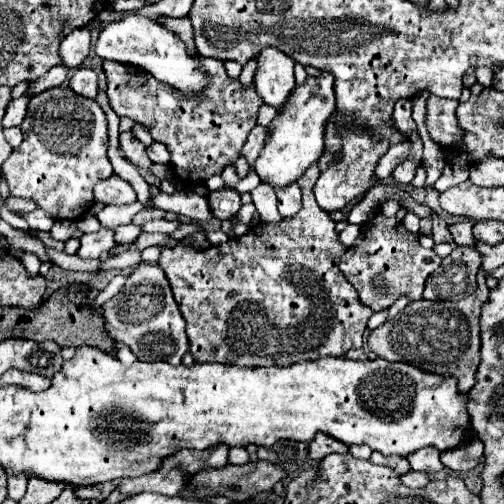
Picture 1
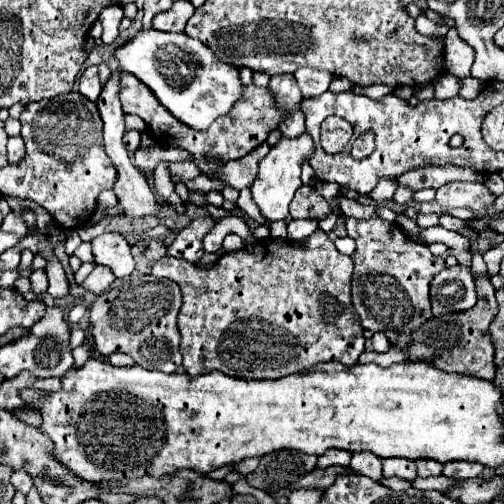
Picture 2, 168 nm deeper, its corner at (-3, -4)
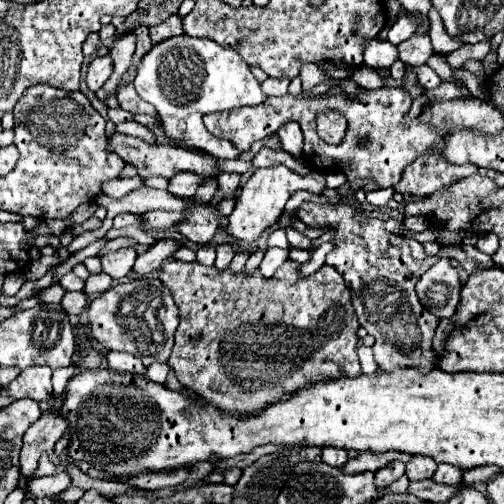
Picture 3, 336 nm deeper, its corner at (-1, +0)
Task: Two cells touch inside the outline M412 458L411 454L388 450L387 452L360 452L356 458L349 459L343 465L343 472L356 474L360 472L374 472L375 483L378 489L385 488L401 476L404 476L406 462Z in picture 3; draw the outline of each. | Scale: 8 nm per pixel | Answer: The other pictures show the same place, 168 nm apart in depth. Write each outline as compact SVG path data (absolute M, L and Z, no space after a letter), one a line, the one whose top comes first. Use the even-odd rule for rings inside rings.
M388 450L387 452L360 452L356 458L349 459L347 464L343 465L343 472L348 474L356 474L360 472L377 472L380 468L384 468L390 462L399 460L400 462L409 462L412 458L411 454L399 452L398 450Z
M394 460L384 466L384 468L380 468L377 472L374 472L375 483L378 485L378 489L385 488L392 484L401 476L404 476L405 473L405 465L406 463L400 462L399 460Z

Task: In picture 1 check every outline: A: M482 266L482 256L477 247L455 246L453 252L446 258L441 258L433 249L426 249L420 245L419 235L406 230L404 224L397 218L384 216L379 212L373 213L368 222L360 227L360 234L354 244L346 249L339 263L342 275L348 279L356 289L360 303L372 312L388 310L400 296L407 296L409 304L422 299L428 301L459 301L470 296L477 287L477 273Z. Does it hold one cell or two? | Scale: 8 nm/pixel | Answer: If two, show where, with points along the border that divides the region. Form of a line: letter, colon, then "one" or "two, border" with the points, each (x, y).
A: two, border (443, 259), (439, 266), (425, 279), (422, 293), (423, 298)

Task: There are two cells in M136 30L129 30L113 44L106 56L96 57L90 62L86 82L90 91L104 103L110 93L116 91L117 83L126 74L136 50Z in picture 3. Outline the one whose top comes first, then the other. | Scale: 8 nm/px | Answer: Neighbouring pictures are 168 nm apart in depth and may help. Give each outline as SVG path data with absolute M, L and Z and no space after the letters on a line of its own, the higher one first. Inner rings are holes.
M132 29L113 44L113 48L111 48L109 55L114 60L114 70L111 73L109 80L106 80L106 84L102 85L102 88L96 92L97 98L101 102L104 103L110 93L117 90L117 83L120 83L120 79L126 74L130 64L132 64L136 43L136 30Z
M109 54L102 58L95 56L88 67L86 85L89 87L90 91L96 93L97 90L102 88L102 85L106 84L106 80L109 80L114 70L114 60Z

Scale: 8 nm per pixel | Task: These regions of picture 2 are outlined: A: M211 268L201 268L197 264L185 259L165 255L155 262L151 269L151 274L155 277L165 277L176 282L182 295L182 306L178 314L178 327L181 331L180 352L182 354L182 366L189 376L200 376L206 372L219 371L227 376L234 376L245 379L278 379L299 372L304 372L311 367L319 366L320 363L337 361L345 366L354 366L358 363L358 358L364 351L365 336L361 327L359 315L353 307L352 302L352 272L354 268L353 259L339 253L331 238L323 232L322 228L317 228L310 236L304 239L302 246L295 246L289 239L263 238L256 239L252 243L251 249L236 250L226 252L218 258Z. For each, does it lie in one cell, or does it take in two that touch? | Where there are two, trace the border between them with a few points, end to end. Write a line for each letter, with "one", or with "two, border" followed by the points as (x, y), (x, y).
A: one

